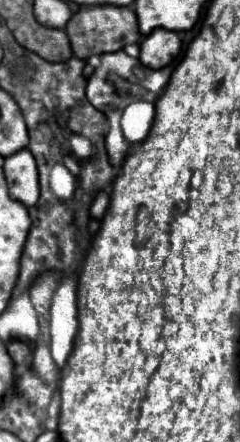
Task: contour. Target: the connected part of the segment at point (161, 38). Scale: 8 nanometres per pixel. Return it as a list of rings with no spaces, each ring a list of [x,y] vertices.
[[[155,29],[141,43],[139,61],[149,69],[161,69],[169,65],[181,49],[181,41],[177,33],[167,29]]]

